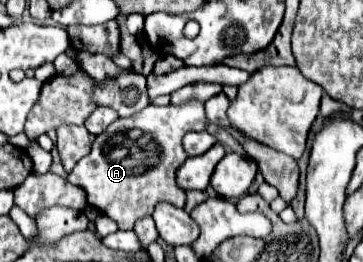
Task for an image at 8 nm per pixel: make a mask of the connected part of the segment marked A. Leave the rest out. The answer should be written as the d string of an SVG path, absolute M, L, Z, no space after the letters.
M199 100L183 102L183 106L149 104L147 110L141 110L139 114L133 114L131 118L117 118L107 128L107 132L95 136L91 152L77 164L77 168L69 172L67 180L87 192L89 206L113 218L121 230L131 230L137 220L153 214L153 208L157 202L169 202L169 204L175 204L177 208L183 208L185 192L175 182L177 168L187 160L181 140L187 132L203 132L205 128L207 128L205 106Z

